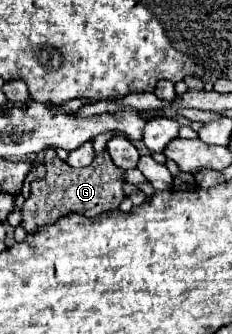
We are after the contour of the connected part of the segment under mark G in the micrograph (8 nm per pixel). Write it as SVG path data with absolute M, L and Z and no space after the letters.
M52 147L46 149L44 157L46 165L46 179L32 183L30 197L24 201L22 207L22 227L28 233L36 233L40 227L48 227L56 223L56 219L68 215L68 213L78 213L86 217L98 217L102 213L118 209L118 205L124 201L124 173L114 161L110 159L108 153L94 157L94 161L88 167L74 169L66 161L62 161Z

